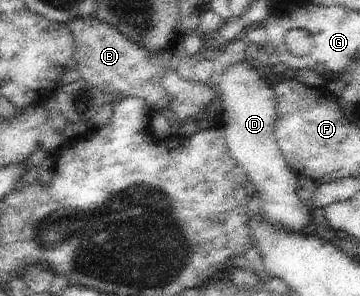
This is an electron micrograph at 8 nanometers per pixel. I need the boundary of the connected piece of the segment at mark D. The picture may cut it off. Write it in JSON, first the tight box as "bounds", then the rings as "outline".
{"bounds":[218,62,308,232],"outline":[[[247,62],[230,65],[222,75],[222,99],[218,121],[222,125],[229,153],[246,173],[247,181],[252,181],[260,195],[261,217],[270,226],[302,232],[307,230],[308,202],[297,193],[298,176],[286,164],[275,139],[277,121],[277,96],[273,89],[273,79],[265,69],[249,67]]]}

